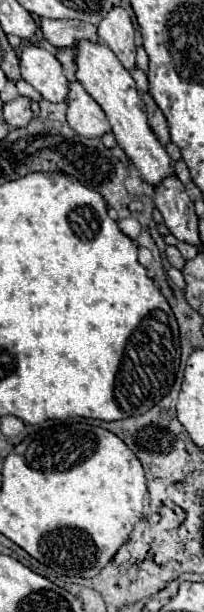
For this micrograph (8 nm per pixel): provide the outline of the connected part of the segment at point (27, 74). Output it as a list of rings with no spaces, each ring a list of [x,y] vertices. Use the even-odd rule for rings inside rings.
[[[28,45],[20,55],[20,73],[46,101],[60,103],[68,93],[68,79],[62,73],[58,59],[36,45]]]

